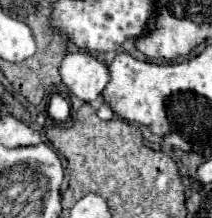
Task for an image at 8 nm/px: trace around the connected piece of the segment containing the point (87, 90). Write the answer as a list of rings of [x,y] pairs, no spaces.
[[[89,52],[67,54],[59,66],[63,84],[83,102],[95,102],[107,86],[107,66]]]

